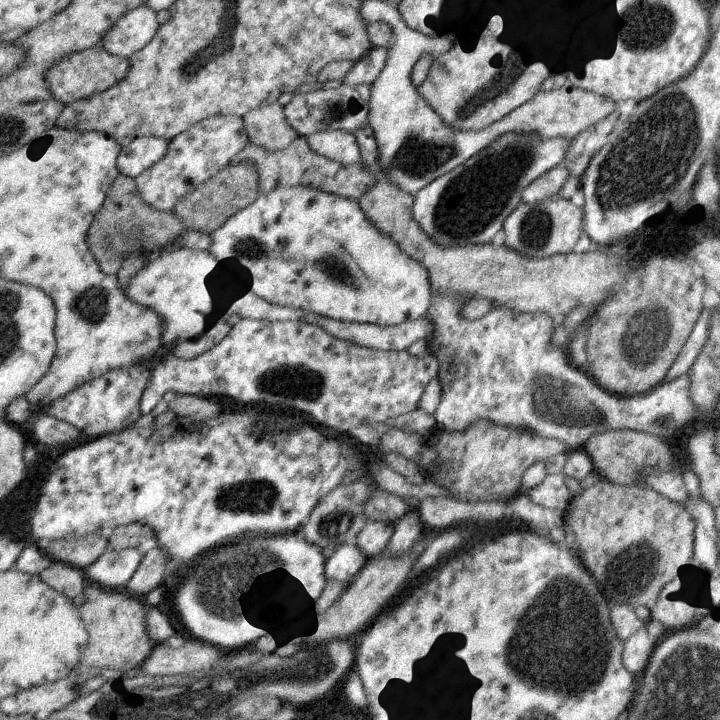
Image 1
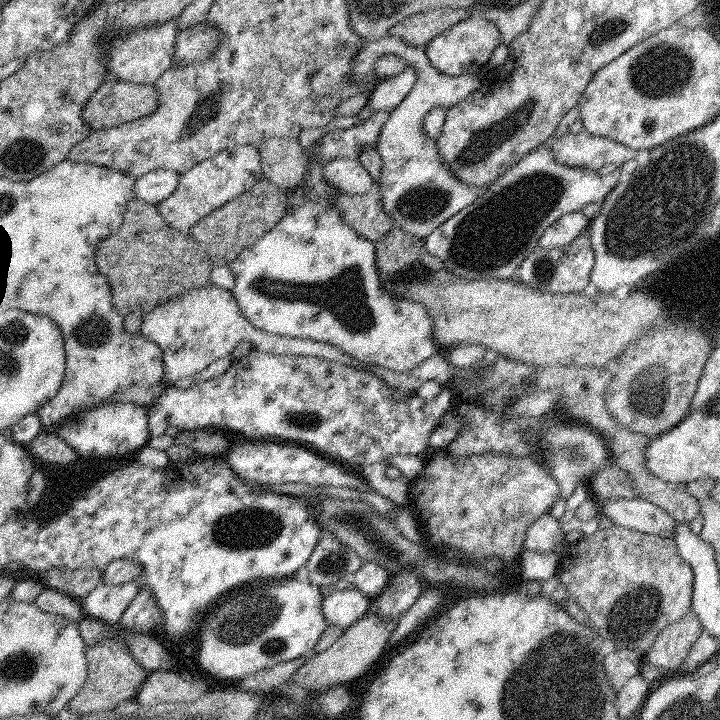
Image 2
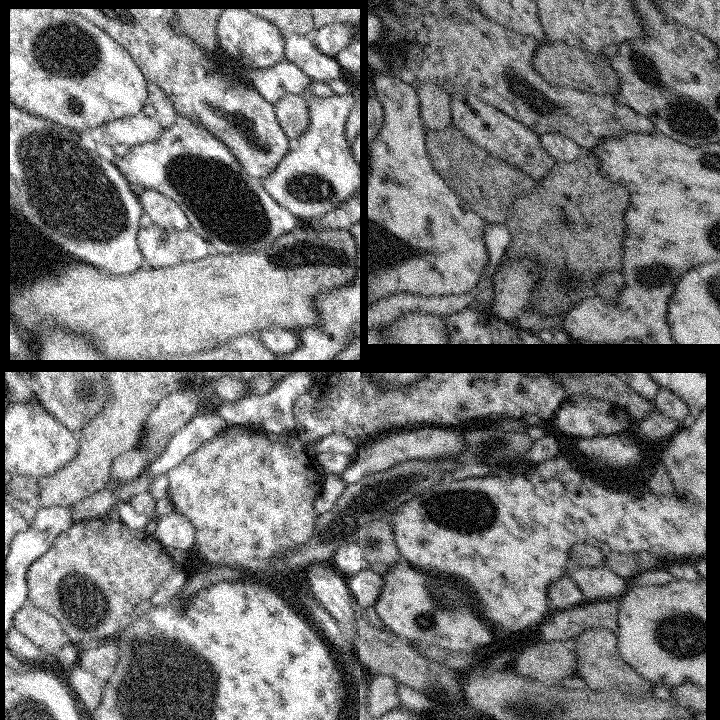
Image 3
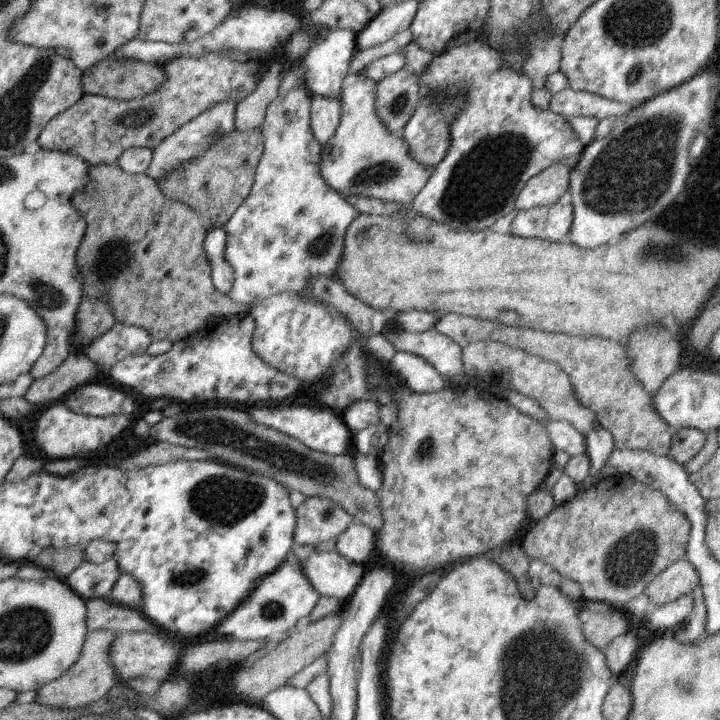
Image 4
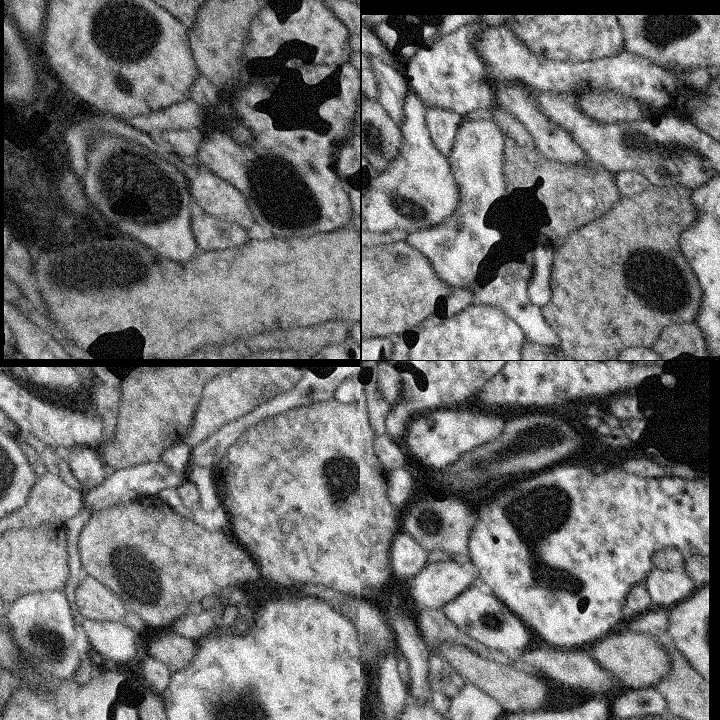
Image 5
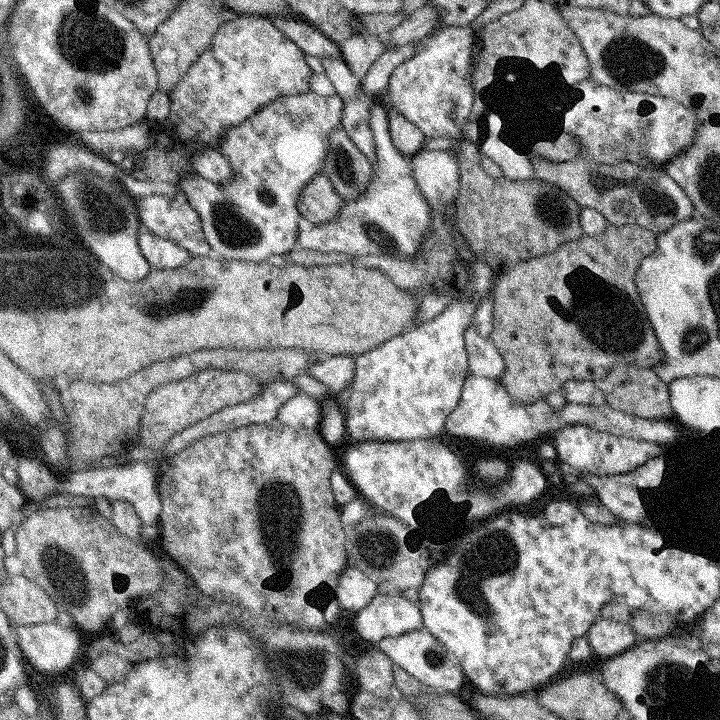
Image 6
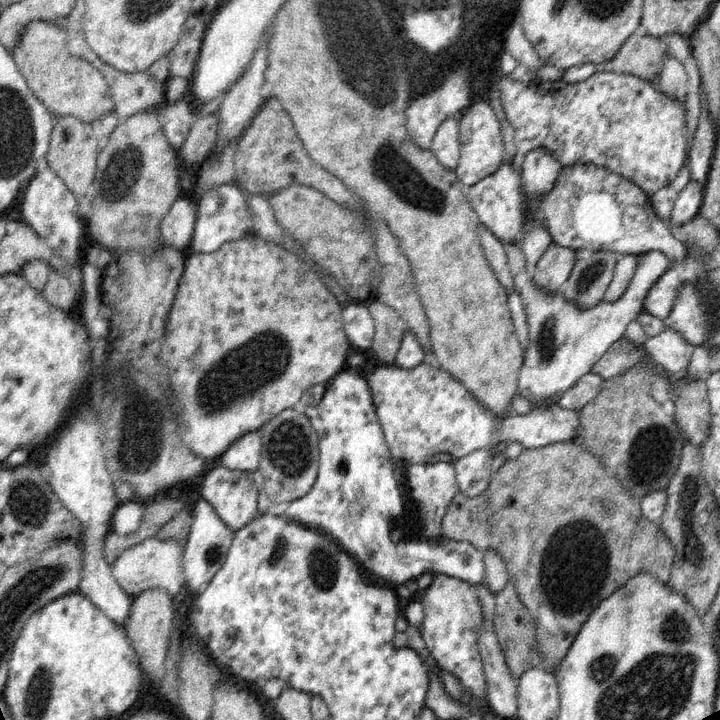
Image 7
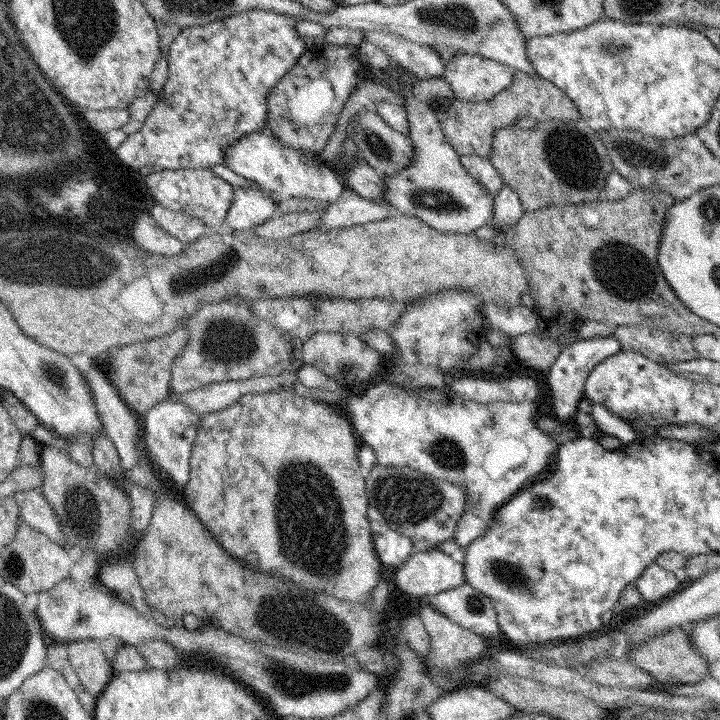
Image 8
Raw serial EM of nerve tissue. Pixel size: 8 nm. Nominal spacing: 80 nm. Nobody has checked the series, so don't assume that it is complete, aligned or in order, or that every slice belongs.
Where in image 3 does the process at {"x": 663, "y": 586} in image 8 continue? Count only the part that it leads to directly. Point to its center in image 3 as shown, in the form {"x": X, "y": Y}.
{"x": 596, "y": 584}

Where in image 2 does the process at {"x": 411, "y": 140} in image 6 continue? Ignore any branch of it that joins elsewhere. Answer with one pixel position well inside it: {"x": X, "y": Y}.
{"x": 349, "y": 177}

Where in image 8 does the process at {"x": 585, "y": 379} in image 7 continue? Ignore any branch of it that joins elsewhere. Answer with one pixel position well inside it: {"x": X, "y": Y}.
{"x": 478, "y": 168}

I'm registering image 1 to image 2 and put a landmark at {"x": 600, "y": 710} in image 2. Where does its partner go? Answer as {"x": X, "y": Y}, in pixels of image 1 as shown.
{"x": 600, "y": 665}

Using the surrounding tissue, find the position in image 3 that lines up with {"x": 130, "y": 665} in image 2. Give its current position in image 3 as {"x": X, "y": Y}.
{"x": 573, "y": 639}

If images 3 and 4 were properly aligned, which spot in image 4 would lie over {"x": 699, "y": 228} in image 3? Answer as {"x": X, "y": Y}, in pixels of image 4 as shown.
{"x": 16, "y": 251}

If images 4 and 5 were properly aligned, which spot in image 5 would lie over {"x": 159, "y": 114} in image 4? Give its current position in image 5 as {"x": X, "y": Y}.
{"x": 602, "y": 135}

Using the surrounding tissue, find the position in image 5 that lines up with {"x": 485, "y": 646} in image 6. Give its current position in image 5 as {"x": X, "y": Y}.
{"x": 549, "y": 604}

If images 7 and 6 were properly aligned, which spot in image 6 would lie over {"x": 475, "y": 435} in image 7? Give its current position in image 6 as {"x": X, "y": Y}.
{"x": 456, "y": 345}

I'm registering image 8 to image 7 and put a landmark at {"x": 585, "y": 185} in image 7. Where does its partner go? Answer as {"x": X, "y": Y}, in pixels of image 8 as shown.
{"x": 269, "y": 109}

